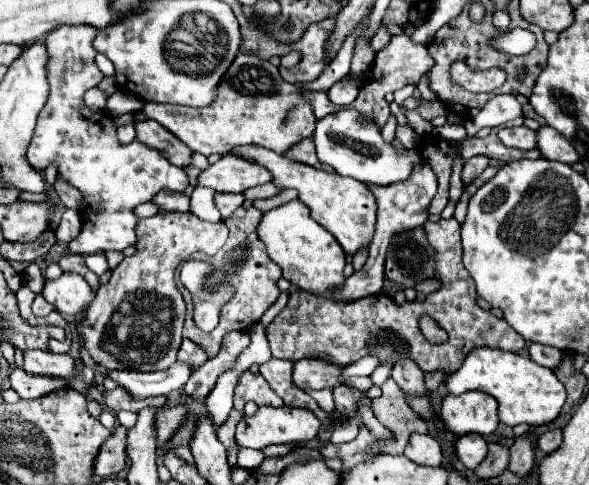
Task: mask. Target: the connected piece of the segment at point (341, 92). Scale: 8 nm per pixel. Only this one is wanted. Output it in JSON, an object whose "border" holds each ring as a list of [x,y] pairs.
{"border":[[[334,84],[328,90],[328,98],[338,106],[352,104],[356,100],[356,96],[358,96],[358,90],[356,90],[356,86],[350,86],[350,84]]]}

